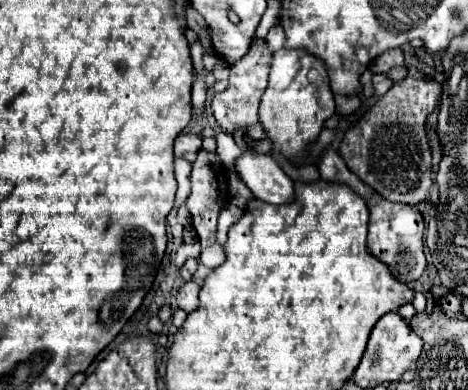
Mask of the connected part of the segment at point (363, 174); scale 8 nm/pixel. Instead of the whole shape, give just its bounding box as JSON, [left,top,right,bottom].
[339,68,441,206]

